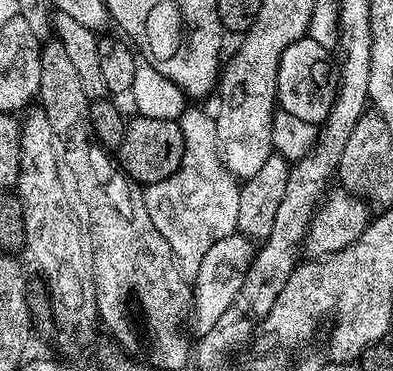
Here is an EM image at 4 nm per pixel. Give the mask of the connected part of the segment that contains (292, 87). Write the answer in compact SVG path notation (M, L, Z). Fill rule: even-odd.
M310 35L294 41L279 56L275 95L280 110L299 119L322 123L326 121L335 101L336 82L333 80L333 61L328 46L314 41ZM332 77L332 81L331 81Z

